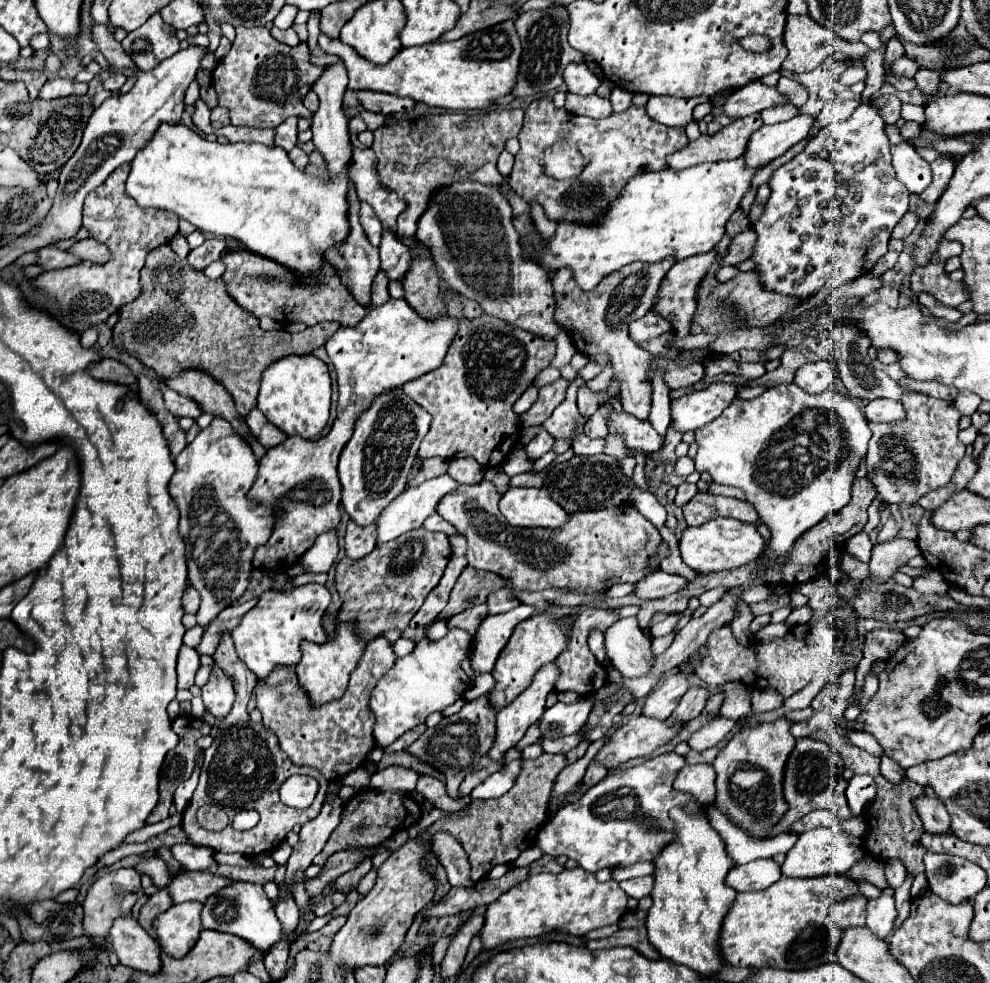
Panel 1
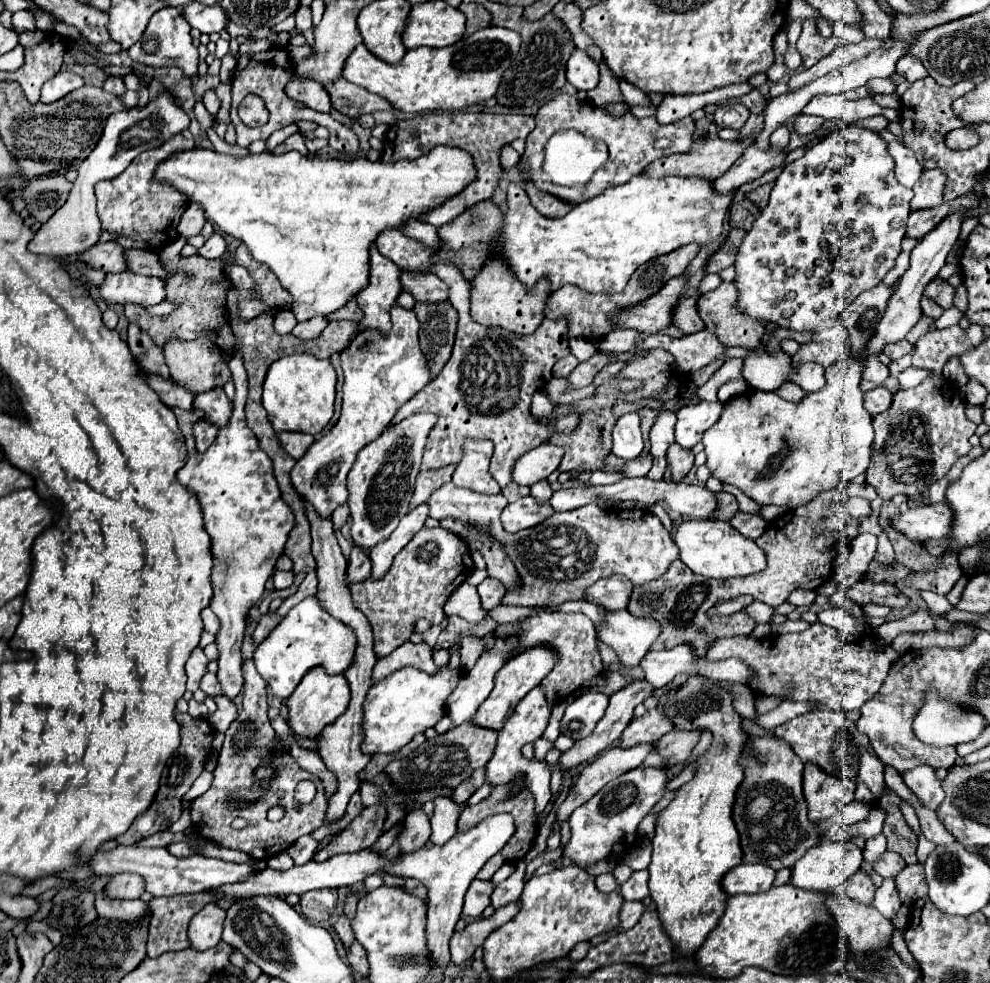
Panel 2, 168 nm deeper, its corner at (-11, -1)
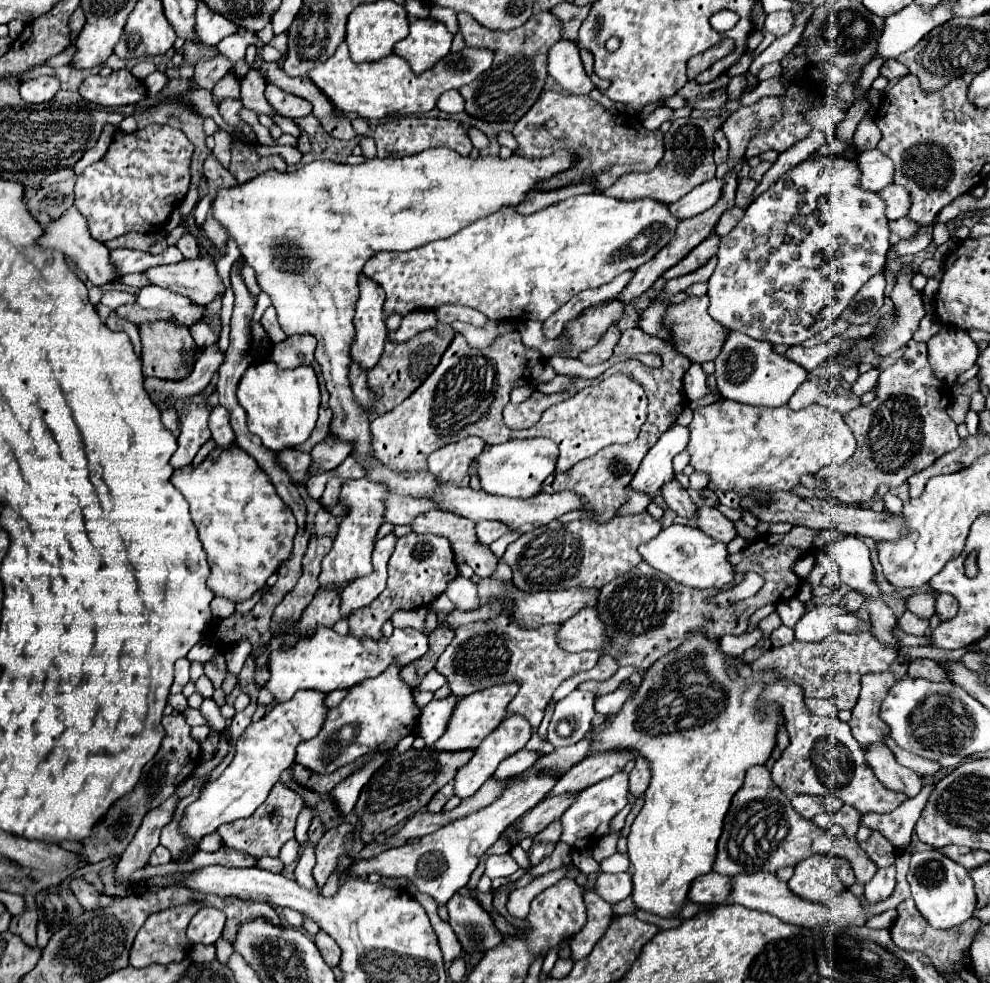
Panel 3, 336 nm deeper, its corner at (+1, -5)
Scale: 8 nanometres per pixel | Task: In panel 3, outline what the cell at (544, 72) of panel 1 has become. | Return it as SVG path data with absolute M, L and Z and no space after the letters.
M458 13L460 31L464 35L466 45L476 47L490 47L496 57L494 65L478 77L468 87L460 89L460 95L466 101L466 113L470 113L476 119L484 121L518 121L522 115L528 113L528 109L536 103L544 89L544 81L548 77L546 73L546 61L550 47L560 39L560 27L554 13L538 13L530 17L522 27L510 29L510 31L492 31L488 27L480 27L476 19L468 13Z

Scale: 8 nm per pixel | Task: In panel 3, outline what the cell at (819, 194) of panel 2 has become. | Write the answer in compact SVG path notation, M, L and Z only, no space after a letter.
M844 155L840 157L814 157L814 159L806 159L802 163L798 163L796 167L788 169L768 191L764 191L760 197L754 199L754 203L746 209L744 219L728 233L722 237L720 241L720 249L718 249L718 265L712 273L712 277L708 279L708 297L710 297L710 315L722 323L726 329L730 331L740 331L744 335L750 335L754 339L760 341L768 341L772 345L800 345L802 341L806 341L808 337L812 337L814 333L818 333L820 329L824 329L826 325L834 323L840 313L848 307L850 299L858 293L858 289L876 273L884 273L886 267L886 253L890 249L890 229L888 229L888 219L886 219L886 203L884 199L868 189L860 187L860 177L862 171L858 167L856 159L848 159Z

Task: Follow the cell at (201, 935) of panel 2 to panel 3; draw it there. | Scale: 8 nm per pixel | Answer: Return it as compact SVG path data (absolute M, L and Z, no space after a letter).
M204 907L190 921L190 925L186 929L186 937L188 937L188 941L192 945L198 945L198 943L204 943L204 945L216 943L216 939L222 935L224 921L226 921L226 915L220 909Z

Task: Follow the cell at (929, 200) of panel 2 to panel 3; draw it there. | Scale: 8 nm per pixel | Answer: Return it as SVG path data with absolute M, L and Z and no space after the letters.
M890 185L884 191L880 191L882 199L886 199L886 217L888 219L900 219L906 217L910 211L910 191L900 185Z

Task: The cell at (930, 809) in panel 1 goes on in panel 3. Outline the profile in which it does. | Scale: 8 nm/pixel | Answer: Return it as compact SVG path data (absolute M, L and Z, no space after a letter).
M874 743L866 749L866 763L874 767L876 777L888 789L904 793L906 797L916 797L920 793L924 777L908 767L902 767L884 743Z

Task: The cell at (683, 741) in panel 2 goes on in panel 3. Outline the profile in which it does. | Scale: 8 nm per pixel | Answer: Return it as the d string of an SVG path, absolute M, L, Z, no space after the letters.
M636 757L636 767L630 771L630 793L636 797L642 795L650 785L650 777L650 763L642 757Z

